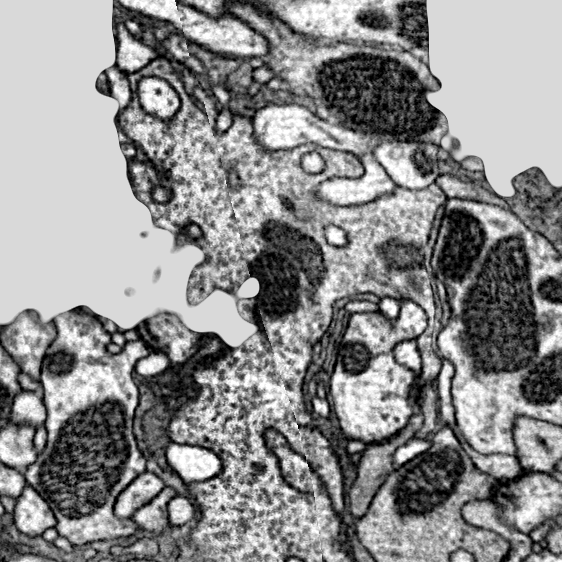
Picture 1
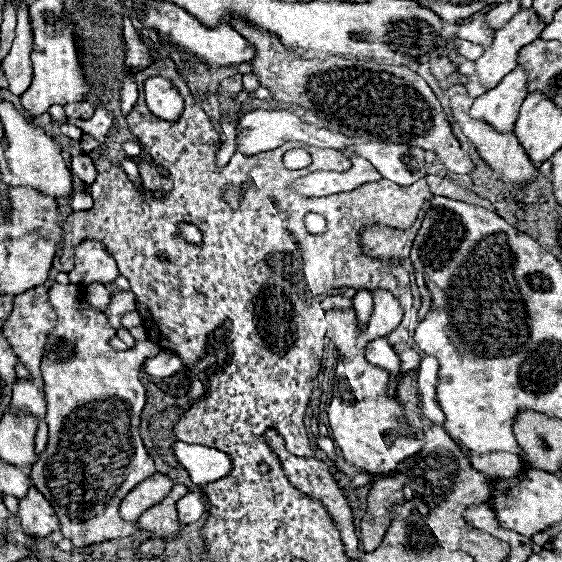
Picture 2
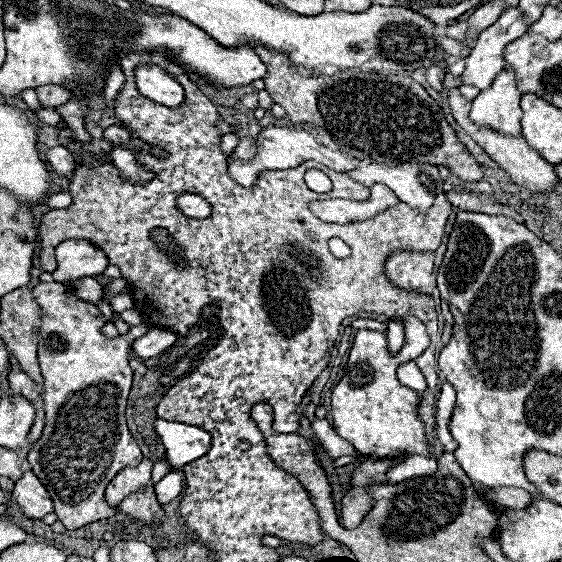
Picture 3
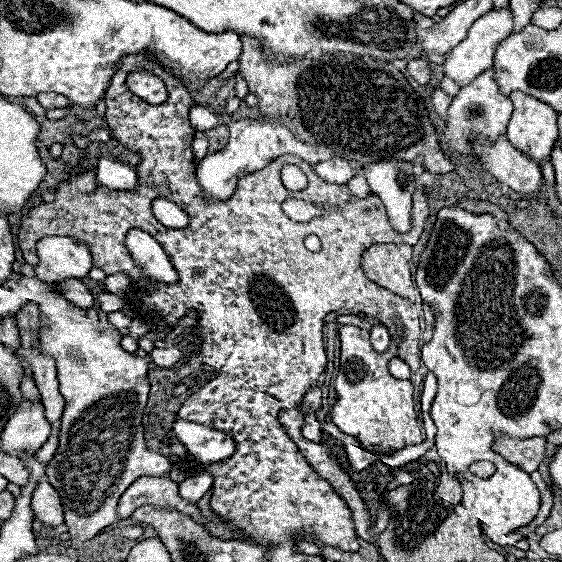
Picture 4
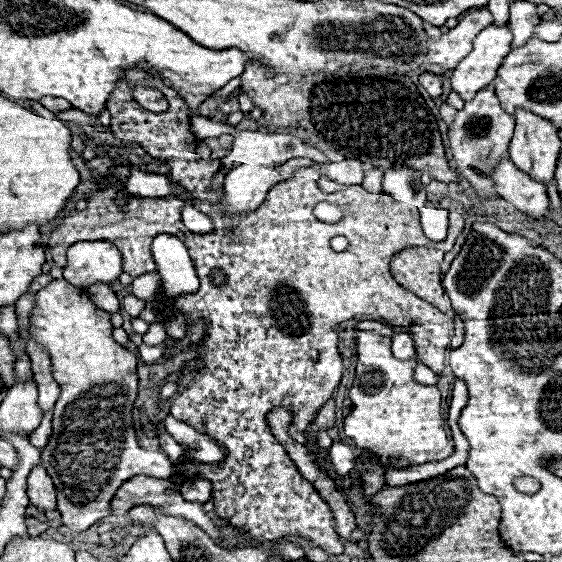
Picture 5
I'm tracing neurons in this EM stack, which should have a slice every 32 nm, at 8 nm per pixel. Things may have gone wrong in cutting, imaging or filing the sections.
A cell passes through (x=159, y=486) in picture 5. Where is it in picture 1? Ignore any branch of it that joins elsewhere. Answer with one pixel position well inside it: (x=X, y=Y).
(x=142, y=492)

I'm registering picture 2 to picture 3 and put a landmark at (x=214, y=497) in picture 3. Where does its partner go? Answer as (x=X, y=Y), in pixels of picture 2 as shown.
(x=243, y=518)

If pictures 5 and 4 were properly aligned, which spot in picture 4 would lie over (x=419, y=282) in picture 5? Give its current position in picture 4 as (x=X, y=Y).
(x=390, y=277)

